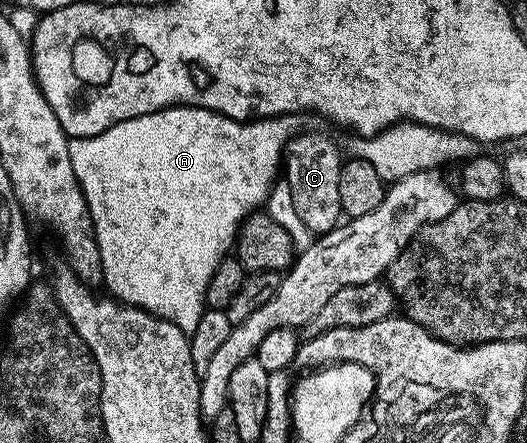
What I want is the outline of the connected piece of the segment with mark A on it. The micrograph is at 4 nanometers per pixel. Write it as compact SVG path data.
M168 106L165 110L135 116L121 126L110 126L91 138L70 138L68 156L72 156L72 170L76 172L76 178L80 180L86 197L90 219L94 225L94 235L100 248L104 286L110 289L107 291L118 301L146 310L150 314L155 314L157 318L174 322L176 328L180 328L188 336L193 334L196 324L200 324L200 316L206 306L208 280L212 280L216 264L220 264L220 260L231 253L242 221L249 214L255 213L269 196L283 165L286 145L299 133L298 120L293 114L284 114L277 118L237 122L236 119L218 114L215 110L205 110L203 106Z

